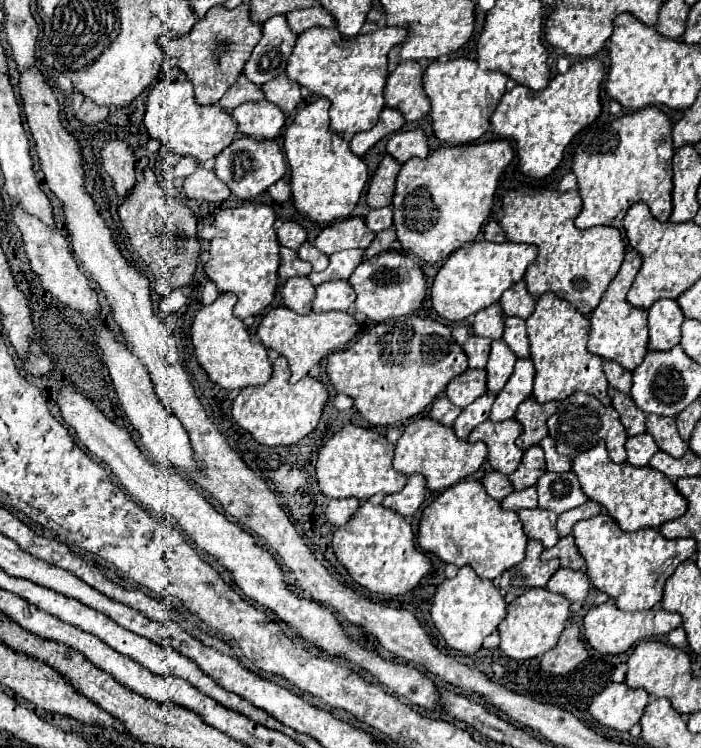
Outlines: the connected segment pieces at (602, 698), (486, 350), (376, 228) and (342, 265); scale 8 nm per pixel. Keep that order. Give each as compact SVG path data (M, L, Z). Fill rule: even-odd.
M609 684L593 698L589 712L603 726L627 732L643 716L647 700L649 696L641 688L631 690L627 684Z
M469 336L463 344L463 352L467 354L469 368L485 368L489 354L491 354L491 340L485 340L481 336Z
M385 206L385 208L377 208L377 210L371 210L367 216L365 216L365 224L371 232L381 232L385 228L391 228L393 226L393 208L391 206Z
M345 250L345 252L337 252L333 256L329 256L329 266L327 270L323 270L321 274L311 272L309 280L313 286L331 282L331 280L349 280L349 276L353 274L353 270L359 266L363 258L363 250Z

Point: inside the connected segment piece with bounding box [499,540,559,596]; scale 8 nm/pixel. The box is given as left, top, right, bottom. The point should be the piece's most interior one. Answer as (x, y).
(532, 573)

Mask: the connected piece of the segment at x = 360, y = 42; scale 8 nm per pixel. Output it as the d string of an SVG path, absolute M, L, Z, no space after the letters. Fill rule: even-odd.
M311 28L299 34L297 44L287 60L287 78L307 88L319 98L331 102L331 126L333 134L351 138L357 132L369 130L377 124L381 110L385 108L383 88L387 80L387 54L393 46L405 40L403 28L379 28L371 34L359 34L353 40L341 40L337 28Z

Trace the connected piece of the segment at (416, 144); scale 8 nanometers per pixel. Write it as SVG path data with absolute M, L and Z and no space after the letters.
M423 130L393 134L387 142L387 154L393 156L399 164L405 164L409 158L427 158L429 146Z

